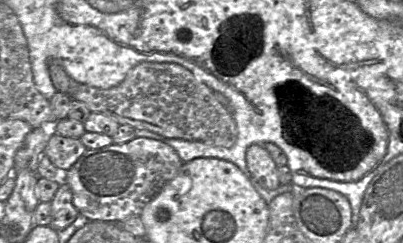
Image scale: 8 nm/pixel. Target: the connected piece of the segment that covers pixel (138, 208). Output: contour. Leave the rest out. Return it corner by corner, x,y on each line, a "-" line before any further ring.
136,137
133,140
123,143
123,144
111,144
105,146
103,148
98,149
87,149
78,159
77,161
71,166
71,168
61,173
61,177
59,181
63,181
67,183
72,191
73,194
73,205
79,211
79,215
84,220
98,220
98,221
105,221
105,222
120,222
124,219
138,215
140,216
144,206
150,202
159,192
160,190
171,180
173,179
176,174
178,173
179,169
183,165
181,158
179,157
178,153
175,151
173,147
170,145
154,140
151,138
144,138
144,137

